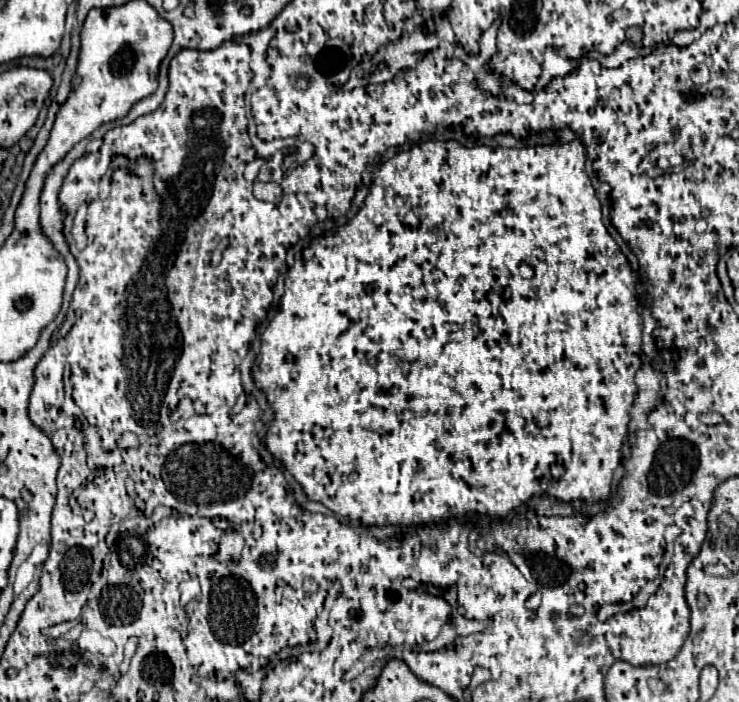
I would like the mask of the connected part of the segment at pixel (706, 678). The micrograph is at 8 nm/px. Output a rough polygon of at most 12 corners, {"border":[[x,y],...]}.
{"border":[[705,666],[699,686],[717,686],[717,670]]}

